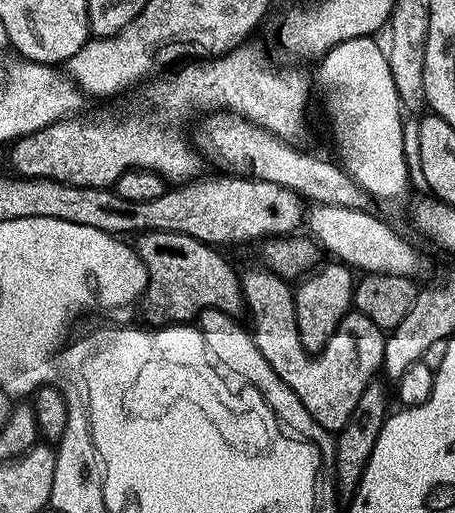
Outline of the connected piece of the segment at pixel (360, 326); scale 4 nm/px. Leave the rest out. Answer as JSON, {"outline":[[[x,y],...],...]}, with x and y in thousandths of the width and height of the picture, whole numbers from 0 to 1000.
{"outline":[[[571,517],[549,522],[538,536],[530,534],[523,546],[534,596],[541,606],[545,598],[545,614],[554,620],[552,663],[576,688],[576,696],[585,696],[602,727],[611,727],[615,741],[659,776],[664,789],[673,789],[673,797],[703,832],[723,844],[747,842],[765,827],[765,815],[778,805],[796,766],[820,741],[824,731],[818,729],[837,721],[844,704],[846,647],[802,614],[769,610],[738,635],[738,645],[716,665],[716,673],[705,676],[699,688],[679,690],[655,657],[651,612],[642,593],[644,561],[613,536]]]}

